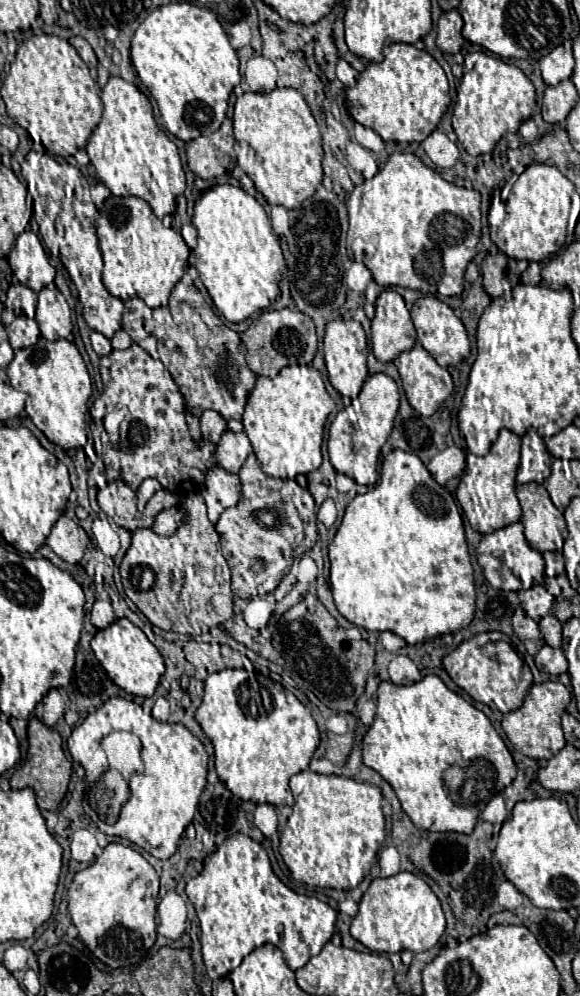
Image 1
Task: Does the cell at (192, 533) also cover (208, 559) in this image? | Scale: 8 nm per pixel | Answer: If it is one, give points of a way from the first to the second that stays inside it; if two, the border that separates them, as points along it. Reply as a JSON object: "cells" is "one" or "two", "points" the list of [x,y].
{"cells":"one","points":[[206,559]]}

